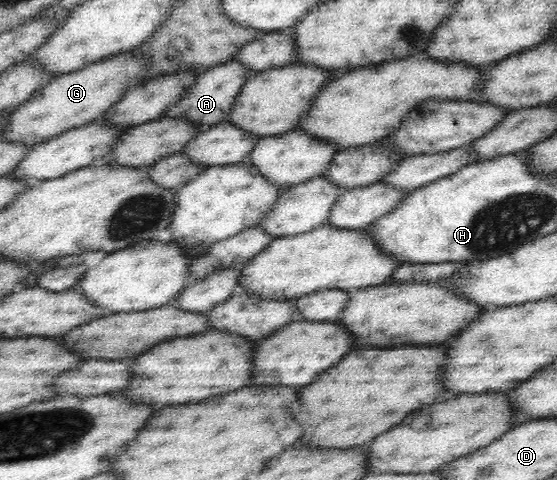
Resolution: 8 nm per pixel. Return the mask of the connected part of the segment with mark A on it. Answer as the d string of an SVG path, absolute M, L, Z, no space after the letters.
M235 60L206 70L197 77L195 83L191 83L185 89L185 95L177 103L167 107L159 118L187 118L187 120L191 120L199 128L199 131L205 132L212 126L227 120L233 105L235 105L237 95L241 93L243 85L249 81L253 74L253 71Z

